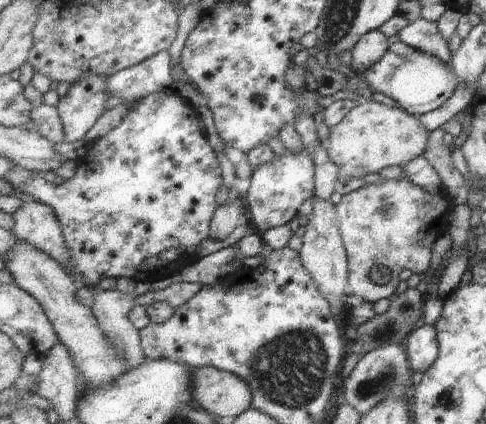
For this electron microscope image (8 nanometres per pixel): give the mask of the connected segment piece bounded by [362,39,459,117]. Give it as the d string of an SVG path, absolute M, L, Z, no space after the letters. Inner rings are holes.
M398 39L391 43L383 60L362 75L373 90L383 92L401 109L417 117L441 108L454 95L459 84L459 76L452 65Z

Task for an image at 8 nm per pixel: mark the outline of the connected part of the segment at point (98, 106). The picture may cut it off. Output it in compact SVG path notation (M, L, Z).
M85 72L83 78L68 86L67 93L59 98L57 108L63 122L66 142L79 142L87 136L87 132L95 126L99 117L107 111L115 92L111 92L111 76L103 76L99 72Z

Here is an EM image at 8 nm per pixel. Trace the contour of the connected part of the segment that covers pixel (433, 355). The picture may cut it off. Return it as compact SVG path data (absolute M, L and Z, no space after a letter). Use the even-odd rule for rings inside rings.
M420 323L405 340L406 351L414 372L423 375L439 358L438 332L434 325Z

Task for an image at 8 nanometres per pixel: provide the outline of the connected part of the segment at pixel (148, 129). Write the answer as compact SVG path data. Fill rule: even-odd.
M171 87L160 90L159 92L150 94L144 98L144 101L137 106L129 107L129 111L124 116L119 125L112 128L104 137L99 137L92 142L88 147L88 152L83 158L83 162L78 162L75 176L72 179L67 179L64 183L56 185L54 183L46 182L41 175L34 176L32 171L23 169L22 167L9 172L5 176L5 181L9 182L12 187L19 188L22 192L33 196L37 201L41 201L55 209L58 214L61 226L63 227L63 234L65 235L65 246L69 248L71 254L71 272L75 284L78 288L94 287L100 284L105 278L130 278L135 282L141 281L141 272L149 270L151 276L155 278L157 272L172 272L173 268L177 268L175 264L179 264L177 260L185 260L187 256L197 256L201 252L201 244L203 240L211 238L211 222L214 219L217 206L217 192L219 187L223 185L223 176L221 176L221 166L219 166L219 159L215 150L211 148L207 136L201 130L201 120L199 120L199 112L197 107L187 104L179 94L175 94L175 90ZM163 260L169 260L167 266L163 266L159 270L159 264Z

